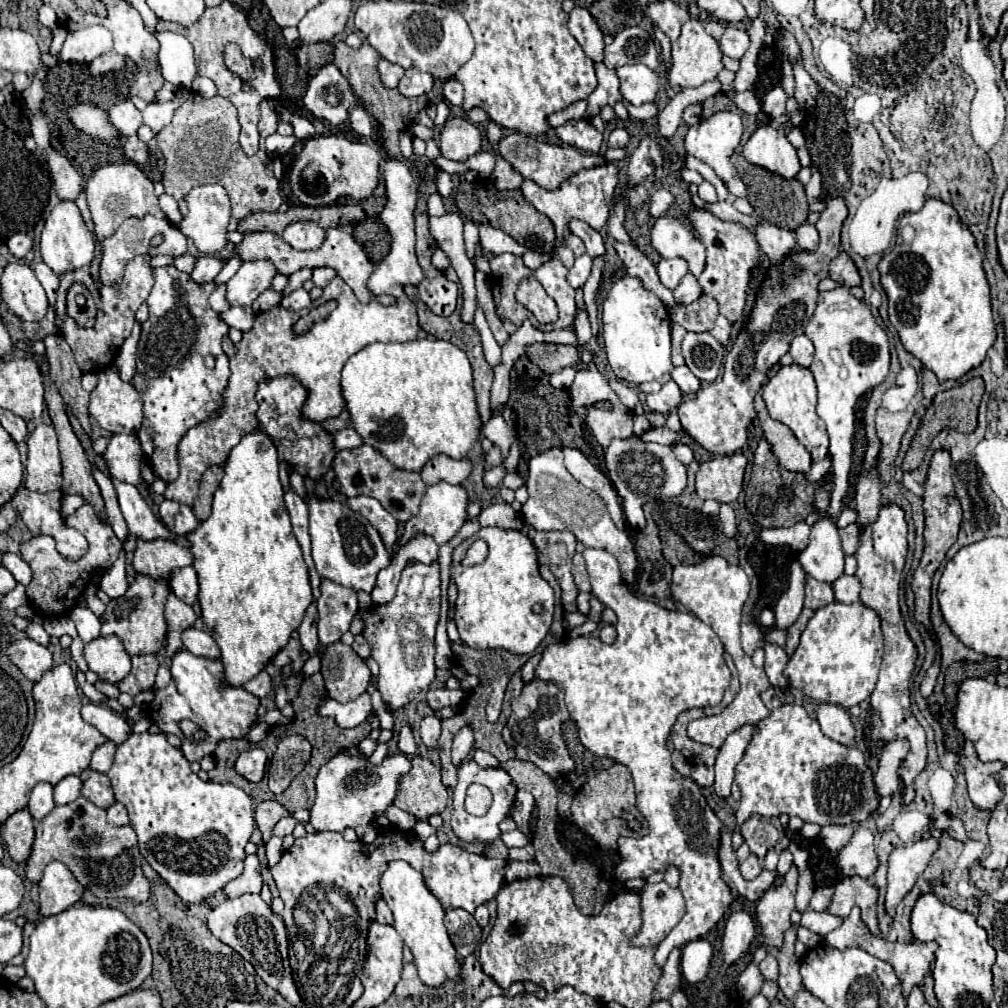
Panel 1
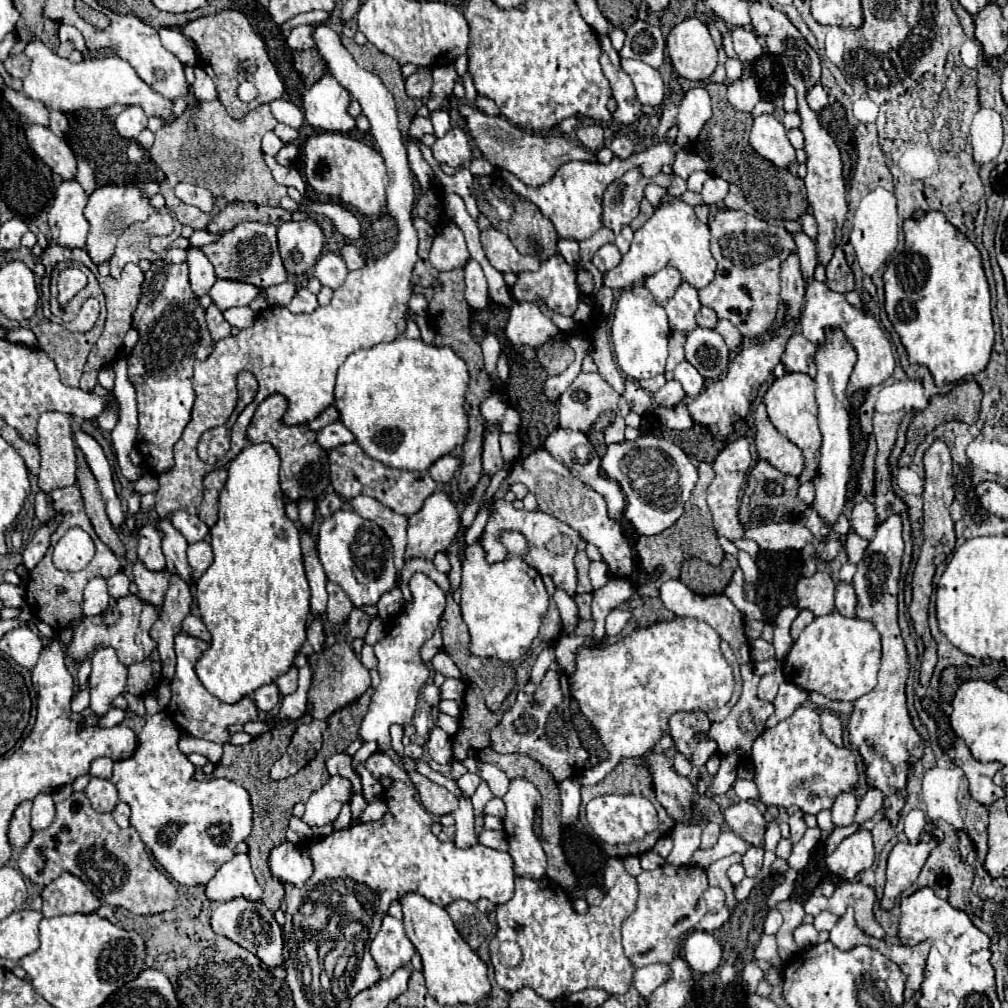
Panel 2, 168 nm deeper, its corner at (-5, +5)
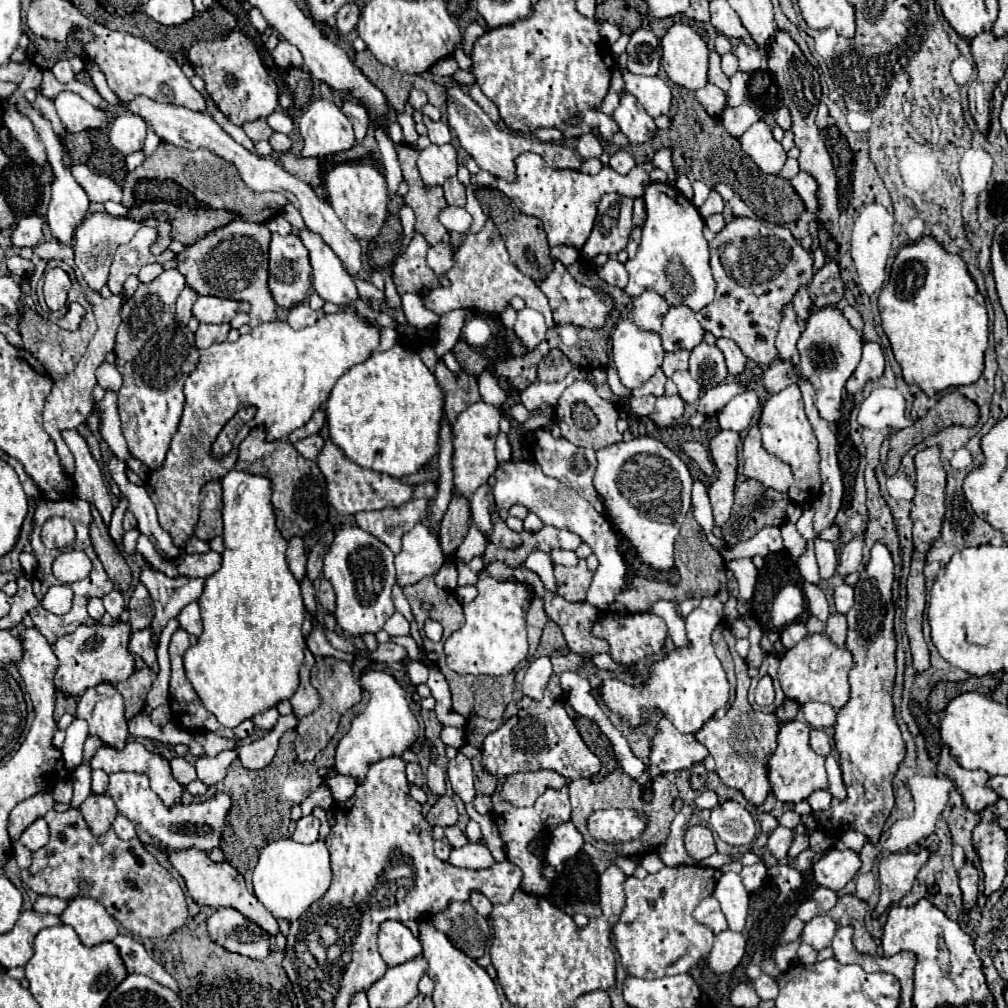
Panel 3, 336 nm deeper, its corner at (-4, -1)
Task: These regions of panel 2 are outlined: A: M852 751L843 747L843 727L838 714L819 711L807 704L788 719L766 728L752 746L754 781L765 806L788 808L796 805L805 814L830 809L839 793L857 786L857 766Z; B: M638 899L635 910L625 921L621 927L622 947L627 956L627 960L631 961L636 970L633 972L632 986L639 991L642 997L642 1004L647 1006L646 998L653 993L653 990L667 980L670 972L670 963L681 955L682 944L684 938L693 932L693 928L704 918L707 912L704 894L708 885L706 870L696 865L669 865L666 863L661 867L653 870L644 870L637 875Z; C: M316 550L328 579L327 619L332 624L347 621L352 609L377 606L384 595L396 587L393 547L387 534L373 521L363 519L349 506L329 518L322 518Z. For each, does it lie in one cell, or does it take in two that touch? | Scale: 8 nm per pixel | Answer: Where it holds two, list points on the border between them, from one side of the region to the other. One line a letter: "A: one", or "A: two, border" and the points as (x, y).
A: two, border (820, 711), (820, 730), (833, 743), (842, 746)
B: two, border (669, 964), (654, 962), (636, 968)
C: two, border (328, 581), (334, 582), (346, 594), (353, 608)

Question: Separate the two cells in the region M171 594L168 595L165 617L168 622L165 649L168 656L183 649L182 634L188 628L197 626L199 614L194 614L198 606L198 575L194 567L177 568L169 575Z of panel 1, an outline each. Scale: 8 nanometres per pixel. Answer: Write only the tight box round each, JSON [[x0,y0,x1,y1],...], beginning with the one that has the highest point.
[[169,567,198,607],[165,593,199,657]]

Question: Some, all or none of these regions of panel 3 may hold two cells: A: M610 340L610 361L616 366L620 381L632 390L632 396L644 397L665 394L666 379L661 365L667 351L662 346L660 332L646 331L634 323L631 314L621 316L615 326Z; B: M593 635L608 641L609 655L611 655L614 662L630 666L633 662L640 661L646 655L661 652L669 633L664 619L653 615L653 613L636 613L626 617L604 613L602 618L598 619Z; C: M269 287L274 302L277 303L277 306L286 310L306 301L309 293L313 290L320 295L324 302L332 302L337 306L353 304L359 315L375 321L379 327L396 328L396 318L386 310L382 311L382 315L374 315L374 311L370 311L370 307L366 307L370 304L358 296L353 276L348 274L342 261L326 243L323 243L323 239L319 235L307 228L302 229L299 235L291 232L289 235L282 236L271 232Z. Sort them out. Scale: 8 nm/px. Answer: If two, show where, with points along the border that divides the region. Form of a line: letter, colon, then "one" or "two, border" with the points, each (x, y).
A: two, border (660, 368), (644, 384), (632, 390)
B: one
C: two, border (299, 234), (309, 257), (311, 266), (310, 287), (312, 289)

